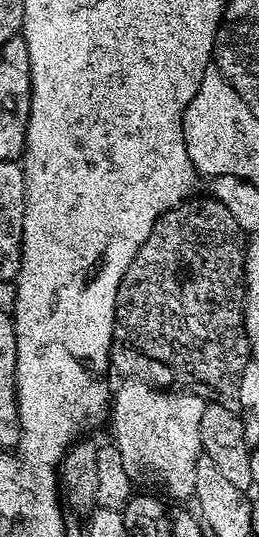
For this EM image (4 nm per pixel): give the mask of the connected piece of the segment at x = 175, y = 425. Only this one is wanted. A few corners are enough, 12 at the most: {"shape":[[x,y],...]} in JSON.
{"shape":[[127,379],[109,405],[136,486],[194,498],[203,453],[194,391]]}

